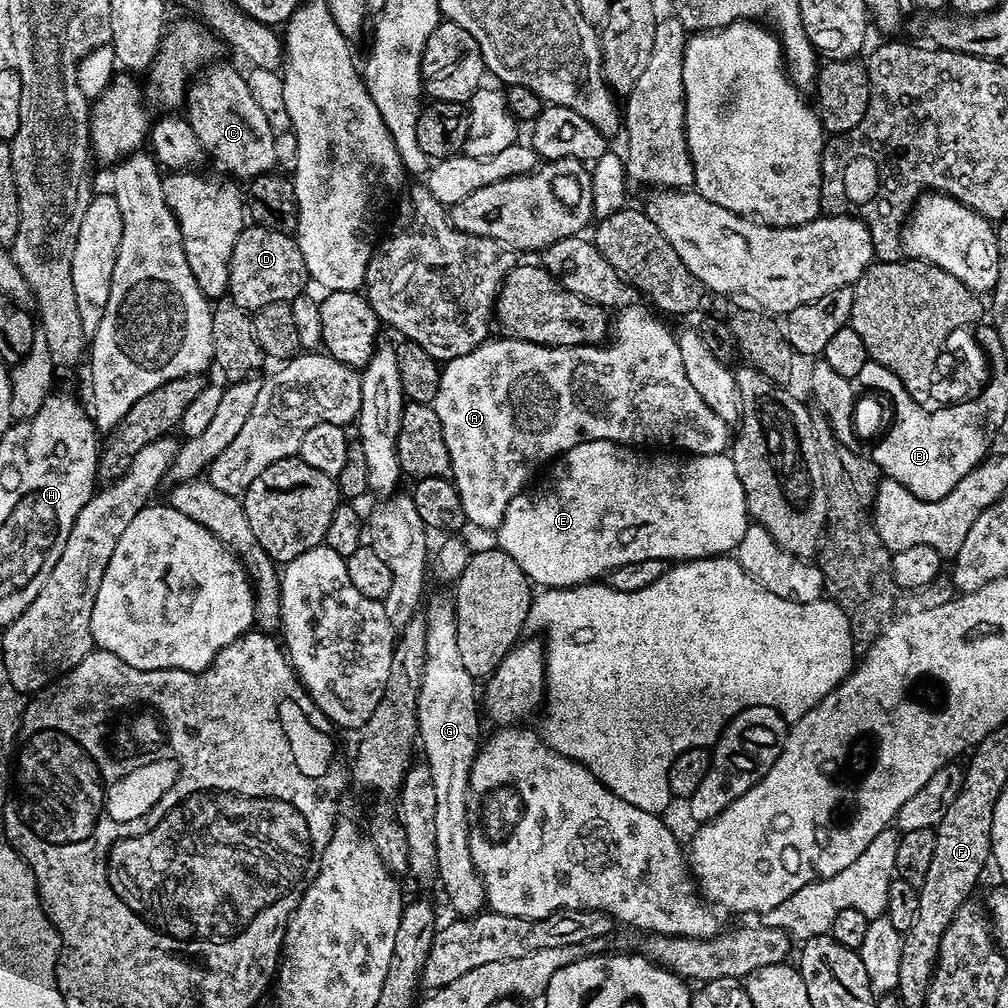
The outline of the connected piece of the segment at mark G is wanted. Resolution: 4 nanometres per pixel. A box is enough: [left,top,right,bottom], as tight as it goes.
[418,603,485,918]

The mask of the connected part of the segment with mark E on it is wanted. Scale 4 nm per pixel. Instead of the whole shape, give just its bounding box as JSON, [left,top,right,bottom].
[494,440,750,589]

